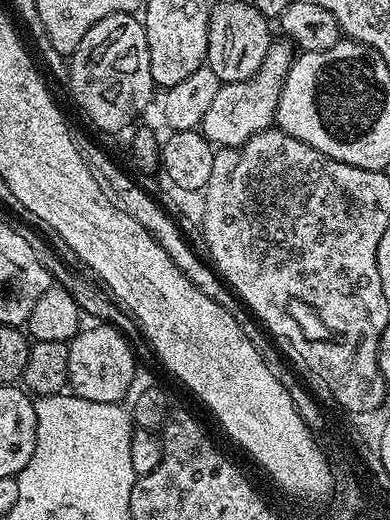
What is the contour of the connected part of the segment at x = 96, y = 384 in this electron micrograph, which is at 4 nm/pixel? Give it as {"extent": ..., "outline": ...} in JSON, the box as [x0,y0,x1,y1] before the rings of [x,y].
{"extent":[68,323,137,404],"outline":[[[95,323],[78,330],[68,342],[69,387],[74,396],[91,402],[118,404],[126,396],[137,368],[134,348],[121,332],[110,325]]]}

